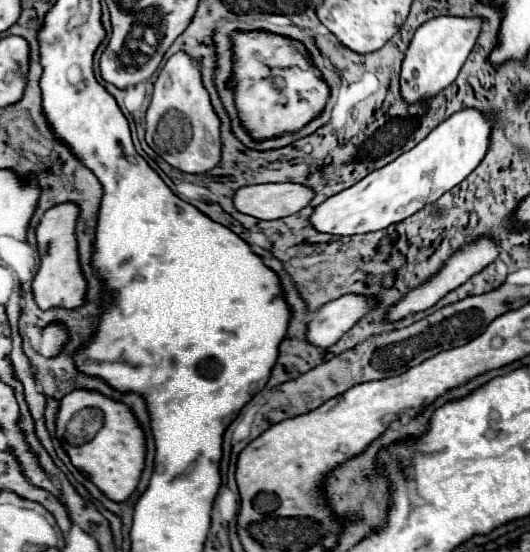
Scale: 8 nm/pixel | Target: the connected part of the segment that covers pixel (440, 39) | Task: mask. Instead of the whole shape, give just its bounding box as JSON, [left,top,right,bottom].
[401,16,485,104]

